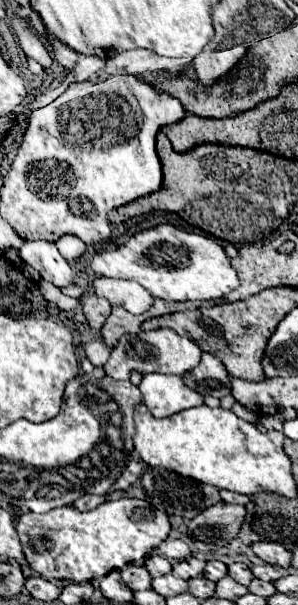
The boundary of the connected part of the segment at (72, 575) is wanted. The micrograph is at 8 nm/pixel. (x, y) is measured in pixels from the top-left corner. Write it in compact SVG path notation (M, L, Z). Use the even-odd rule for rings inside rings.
M120 498L88 512L78 512L72 506L54 508L46 514L26 512L20 516L16 530L32 570L46 580L88 582L112 570L122 570L126 564L142 564L168 538L170 522L166 512L152 508L146 500Z

